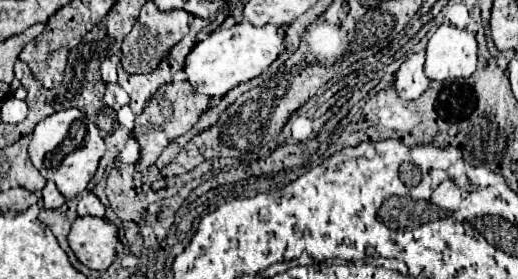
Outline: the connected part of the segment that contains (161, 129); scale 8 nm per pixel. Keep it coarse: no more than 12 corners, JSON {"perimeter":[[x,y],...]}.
{"perimeter":[[187,80],[163,84],[135,120],[145,172],[209,110]]}

